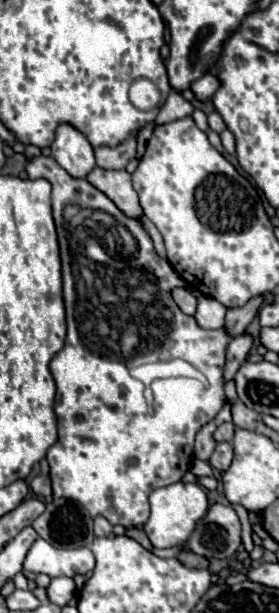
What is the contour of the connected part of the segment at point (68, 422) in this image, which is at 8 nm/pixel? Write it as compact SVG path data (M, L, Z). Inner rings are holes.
M35 156L27 162L27 176L29 178L45 178L51 182L53 186L53 194L51 194L51 204L53 204L53 218L55 218L55 226L57 226L57 234L59 234L59 246L61 246L61 262L63 262L63 300L65 300L65 310L67 310L67 340L61 352L55 354L55 358L51 360L51 374L55 378L57 384L57 396L55 396L55 416L59 422L59 440L49 448L47 452L47 462L51 466L51 484L53 484L53 496L55 498L69 498L79 502L93 518L95 516L103 516L107 518L111 524L121 524L125 528L131 526L143 526L149 520L149 502L147 496L161 486L169 486L175 482L181 482L181 478L185 476L185 472L191 468L193 462L193 442L197 432L211 422L217 412L223 408L225 404L225 354L227 354L227 346L231 342L231 334L225 330L225 326L217 328L217 330L205 330L197 324L197 320L193 316L187 316L181 312L181 308L175 304L171 290L173 288L183 288L185 282L177 276L177 272L173 270L173 266L163 260L155 248L153 248L153 240L149 238L149 234L143 230L143 226L135 220L125 216L113 200L109 200L101 190L97 190L95 186L91 186L85 178L73 178L69 172L65 172L51 156ZM175 358L183 358L187 362L191 362L197 372L201 372L201 380L190 379L193 376L169 376L168 379L157 379L151 383L153 390L155 414L149 414L149 406L147 400L143 396L141 390L141 382L135 378L129 378L129 370L147 362L157 362L157 360L175 360Z

